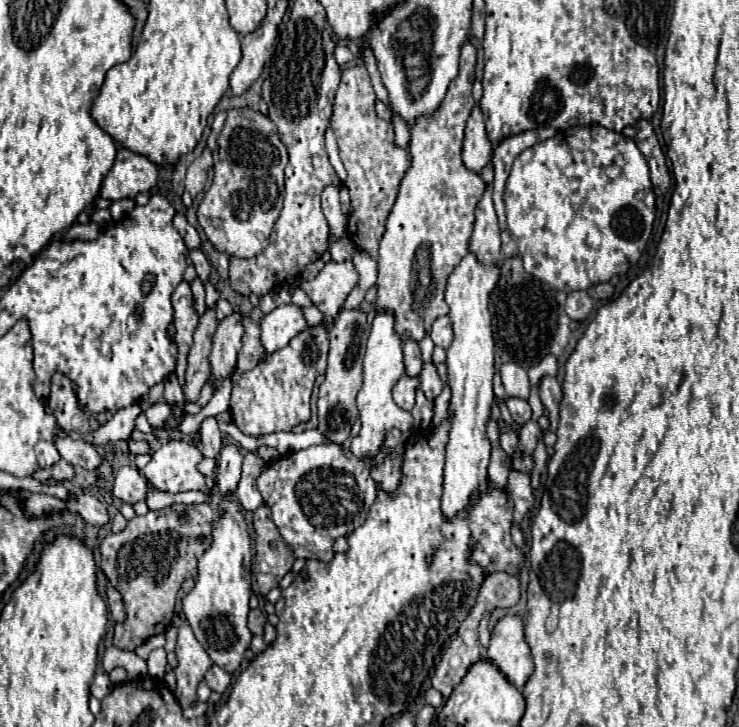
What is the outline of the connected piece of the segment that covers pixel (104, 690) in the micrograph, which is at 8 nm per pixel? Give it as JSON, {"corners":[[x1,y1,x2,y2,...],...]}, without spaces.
{"corners":[[98,672,94,676,94,682,92,682,92,688,90,690,92,690,92,696,96,696,98,700,102,700,112,690,112,682,110,682,108,674,106,672]]}

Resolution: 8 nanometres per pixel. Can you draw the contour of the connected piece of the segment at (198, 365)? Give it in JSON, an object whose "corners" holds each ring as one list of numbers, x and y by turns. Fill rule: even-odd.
{"corners":[[206,308,206,312,200,316,198,328,194,332,194,344,188,354,188,370,186,370,186,384,184,384,184,398,186,400,198,400,202,386,208,380,208,354,212,350,212,336,216,332,218,318,216,308]]}

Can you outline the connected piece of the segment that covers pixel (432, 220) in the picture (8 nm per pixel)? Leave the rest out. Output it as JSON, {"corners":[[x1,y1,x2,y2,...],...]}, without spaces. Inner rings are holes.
{"corners":[[464,42,460,52,460,72,450,82,444,102,436,108,432,118,420,118,416,126,410,126,410,168,406,170,400,192,394,208,390,210,386,232,380,242,378,254,378,298,376,308,388,308,396,316,396,332,402,338,422,340,426,330,438,316,448,314,448,306,444,302,444,288,450,272,458,266,458,262,468,252,468,240,472,236,474,226,474,210,478,200,484,194,484,180,480,174,472,174,462,162,462,142,464,142,464,126,470,116,472,106,476,104,472,98,472,82,474,82,474,66,476,66,476,48,470,42]]}

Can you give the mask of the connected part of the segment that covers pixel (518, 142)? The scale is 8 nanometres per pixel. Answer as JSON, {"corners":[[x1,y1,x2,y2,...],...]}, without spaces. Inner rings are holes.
{"corners":[[552,128,528,130,528,132,524,132,524,134,514,134,514,136,502,138,502,140,494,146,492,166,494,166,496,176,494,176,493,181,492,198,501,231,507,229,503,194,506,186,506,178,508,178,508,174,510,174,510,168,512,168,514,158,516,158,522,150,526,150,528,146,534,146,536,142,542,142,542,140,546,140,546,138,552,138,554,134,556,134,556,130,552,130]]}

